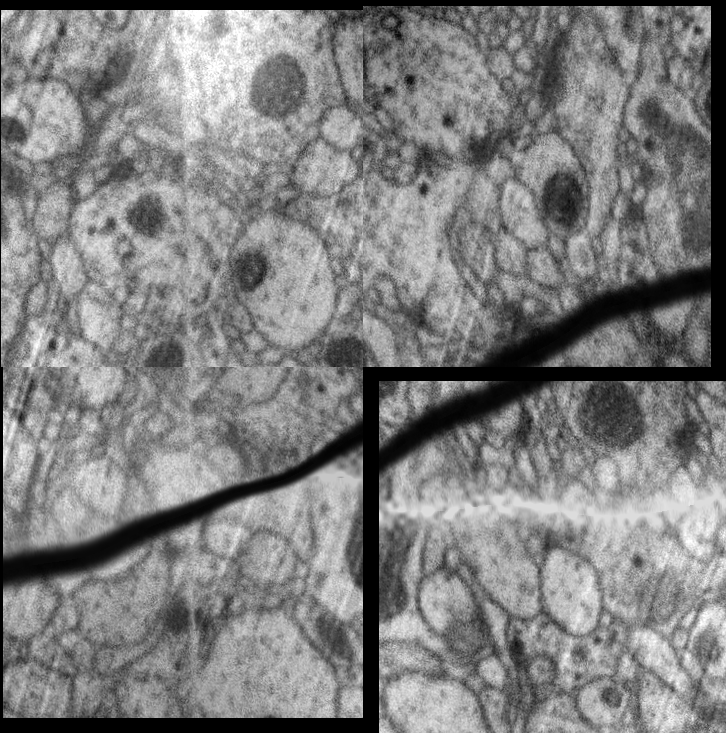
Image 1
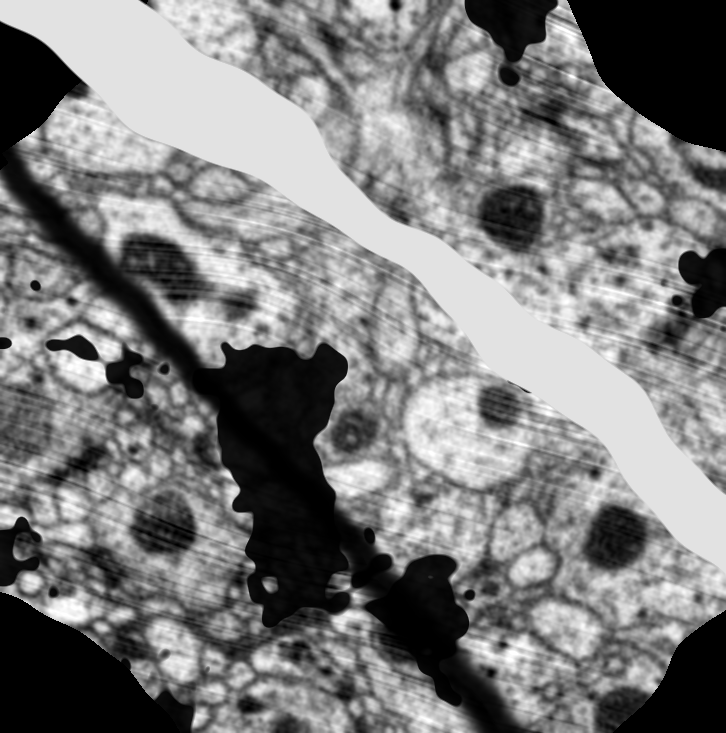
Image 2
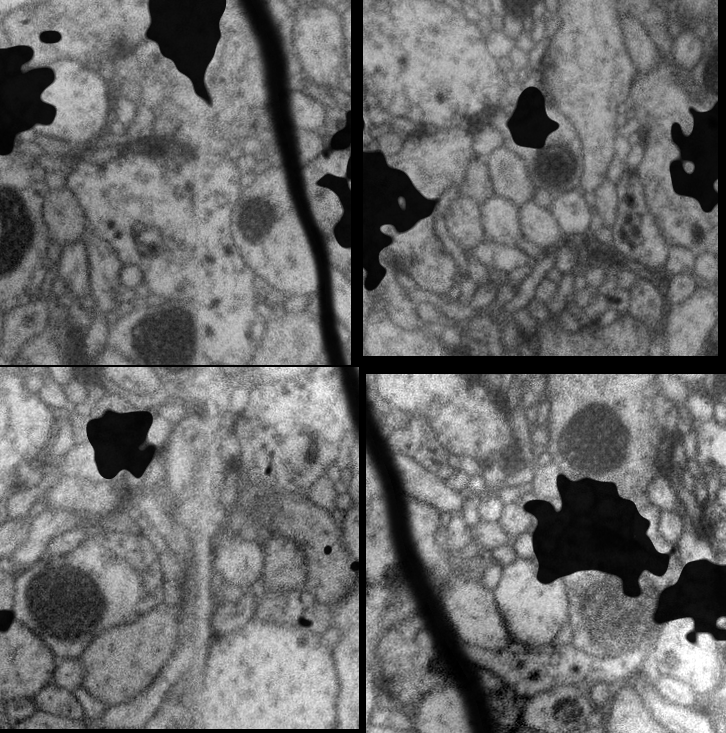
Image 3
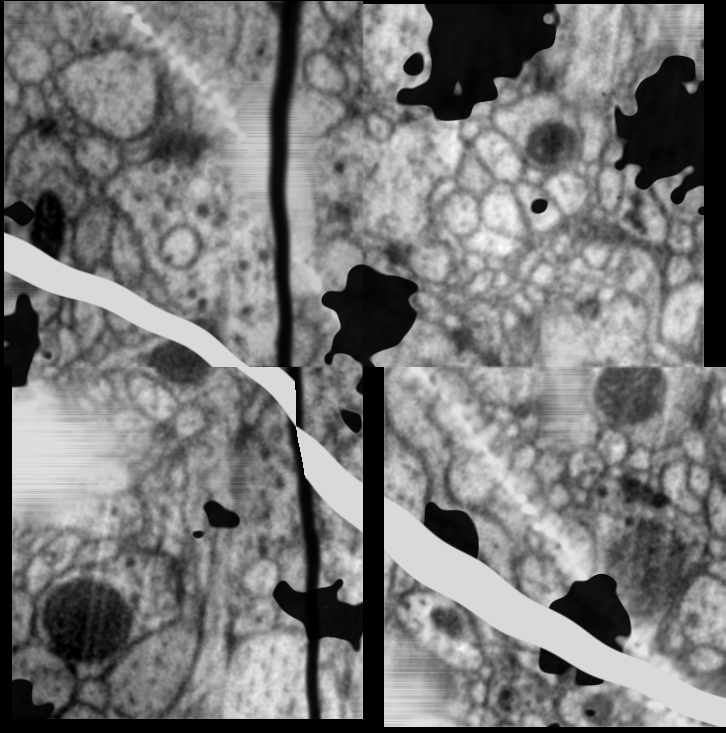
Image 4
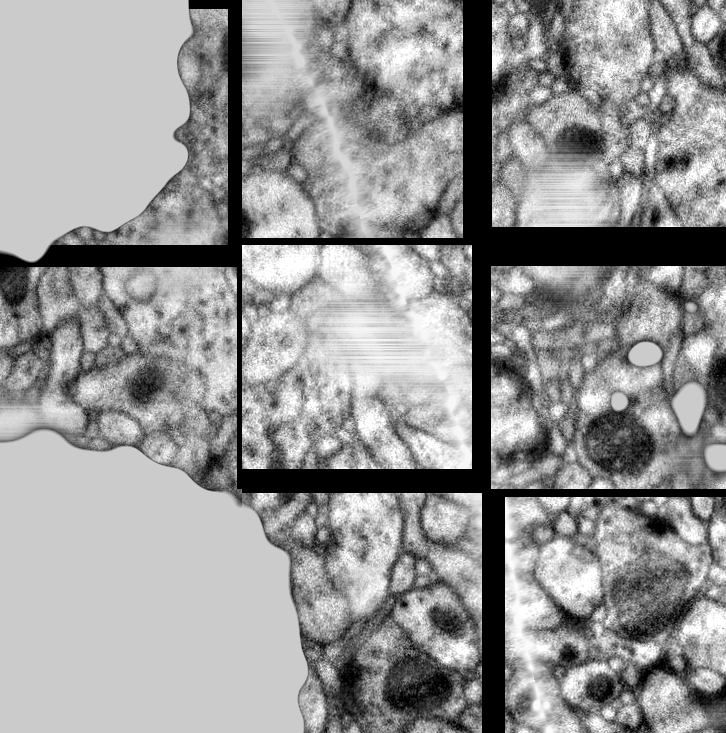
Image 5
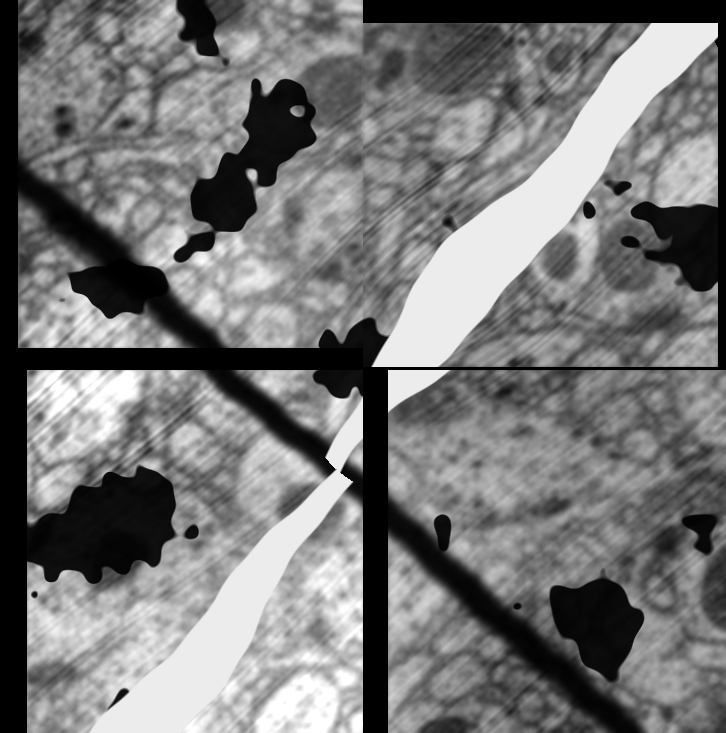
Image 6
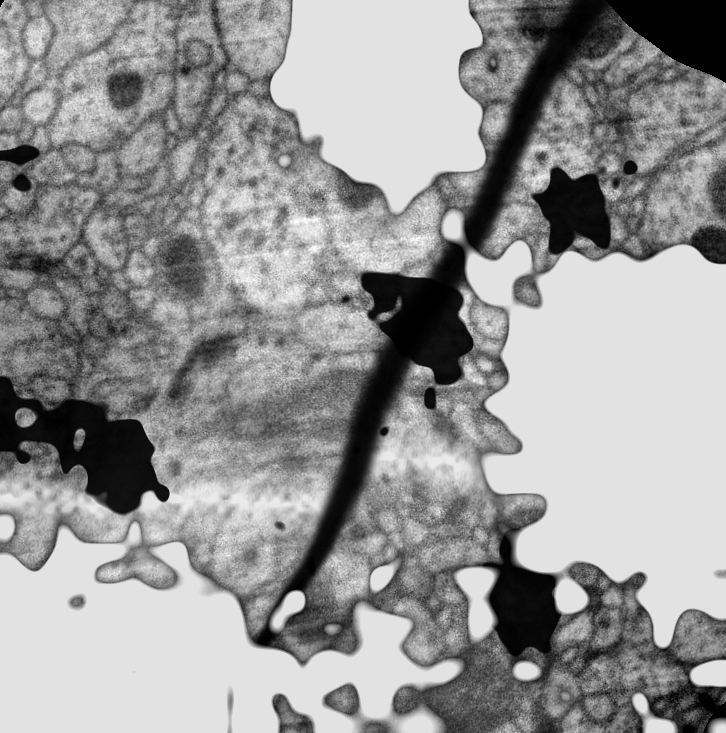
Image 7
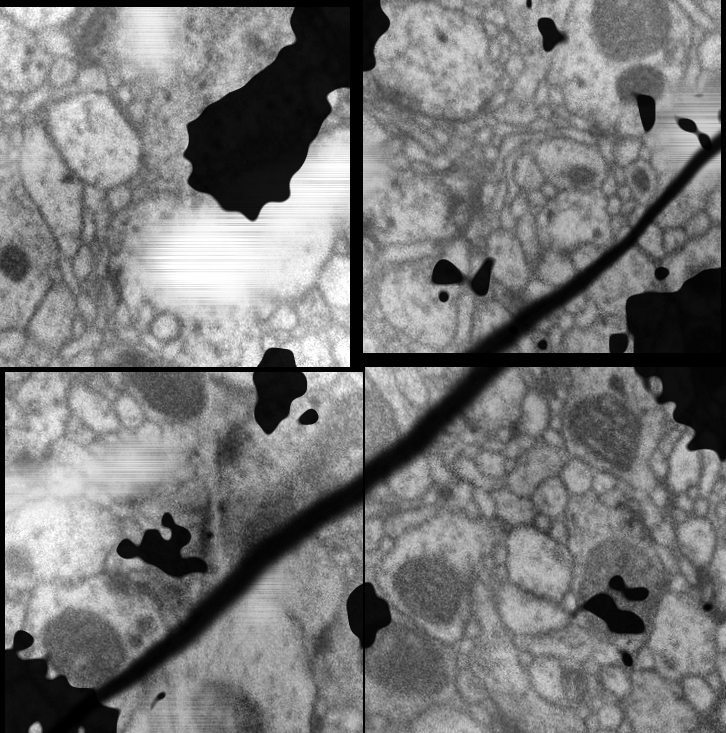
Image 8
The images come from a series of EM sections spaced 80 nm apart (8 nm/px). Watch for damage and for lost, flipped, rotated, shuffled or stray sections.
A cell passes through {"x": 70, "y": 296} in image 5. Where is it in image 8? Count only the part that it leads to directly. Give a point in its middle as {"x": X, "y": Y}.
{"x": 51, "y": 325}

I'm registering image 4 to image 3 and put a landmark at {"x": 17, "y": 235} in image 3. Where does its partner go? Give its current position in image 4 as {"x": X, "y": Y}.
{"x": 49, "y": 236}

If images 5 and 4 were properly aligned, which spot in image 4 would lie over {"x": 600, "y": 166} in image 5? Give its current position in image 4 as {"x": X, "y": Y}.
{"x": 575, "y": 165}

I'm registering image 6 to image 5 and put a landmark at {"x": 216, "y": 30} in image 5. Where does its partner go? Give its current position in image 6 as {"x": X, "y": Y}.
{"x": 96, "y": 600}

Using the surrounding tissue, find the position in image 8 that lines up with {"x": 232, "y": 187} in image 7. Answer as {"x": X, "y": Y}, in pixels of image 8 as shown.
{"x": 147, "y": 292}

